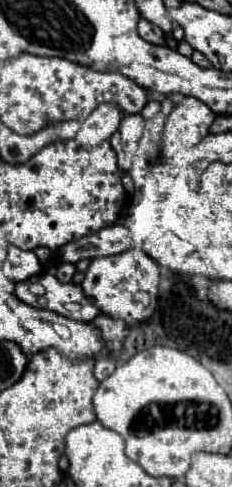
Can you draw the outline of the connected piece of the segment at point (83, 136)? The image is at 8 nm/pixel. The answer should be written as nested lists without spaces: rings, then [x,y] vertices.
[[[102,103],[82,121],[82,127],[74,139],[86,149],[98,147],[102,141],[110,139],[114,131],[118,131],[120,121],[122,121],[122,113],[116,107]]]

